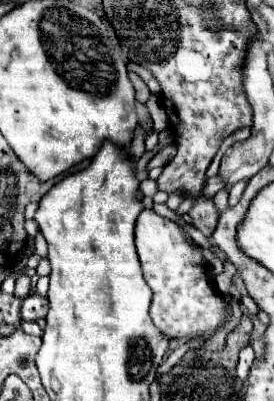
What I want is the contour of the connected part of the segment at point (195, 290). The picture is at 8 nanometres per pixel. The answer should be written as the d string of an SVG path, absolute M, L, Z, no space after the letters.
M144 209L136 221L136 249L154 299L150 317L154 325L170 339L190 339L210 335L226 321L226 303L210 281L208 265L198 247L188 245L178 223Z

